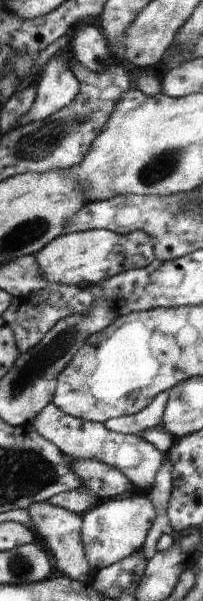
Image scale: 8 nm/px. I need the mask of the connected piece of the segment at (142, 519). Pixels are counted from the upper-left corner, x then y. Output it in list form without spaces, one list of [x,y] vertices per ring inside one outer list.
[[[134,491],[124,497],[102,500],[84,513],[83,546],[84,554],[92,571],[105,569],[111,564],[131,557],[146,544],[148,533],[156,518],[156,510],[149,494]]]

